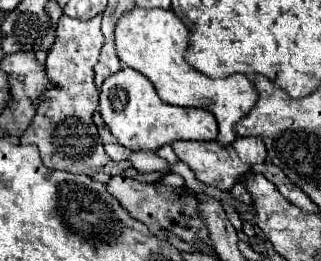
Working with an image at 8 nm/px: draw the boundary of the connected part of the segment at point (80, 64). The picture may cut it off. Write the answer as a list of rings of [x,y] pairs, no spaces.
[[[68,16],[60,18],[56,28],[56,42],[46,60],[46,70],[52,88],[42,94],[36,118],[20,140],[22,144],[36,144],[44,166],[50,170],[66,170],[72,174],[86,176],[106,172],[114,176],[116,162],[104,152],[102,142],[98,140],[98,128],[92,122],[92,114],[98,106],[100,94],[94,84],[92,66],[98,62],[102,44],[104,38],[100,32],[100,16],[92,18],[92,22],[82,22]]]

